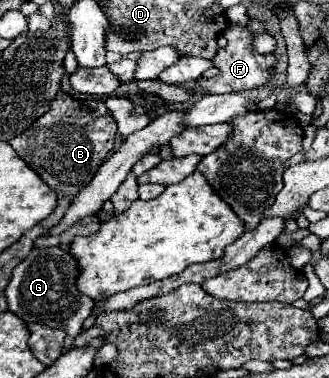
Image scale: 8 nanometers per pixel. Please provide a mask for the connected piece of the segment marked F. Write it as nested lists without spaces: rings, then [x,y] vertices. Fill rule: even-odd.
[[[227,28],[223,32],[223,36],[227,38],[227,48],[219,48],[215,58],[213,58],[213,66],[219,68],[219,76],[215,78],[199,78],[197,80],[197,88],[203,94],[225,94],[225,92],[241,92],[241,90],[251,90],[251,88],[259,88],[265,82],[269,82],[271,78],[271,68],[275,64],[275,56],[273,54],[255,54],[251,50],[251,32],[247,28]]]

